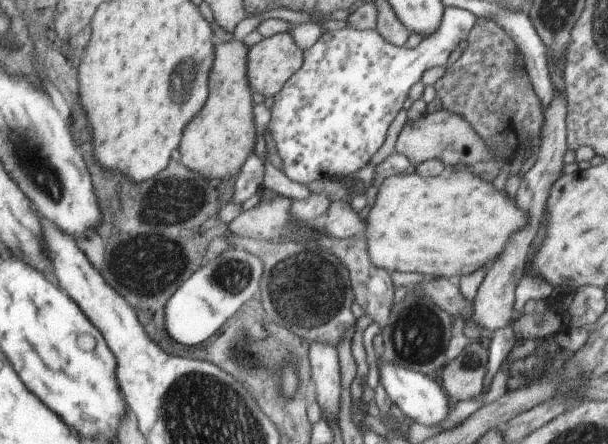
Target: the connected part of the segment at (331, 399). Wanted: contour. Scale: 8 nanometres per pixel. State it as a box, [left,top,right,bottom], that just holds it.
[309,342,341,422]

